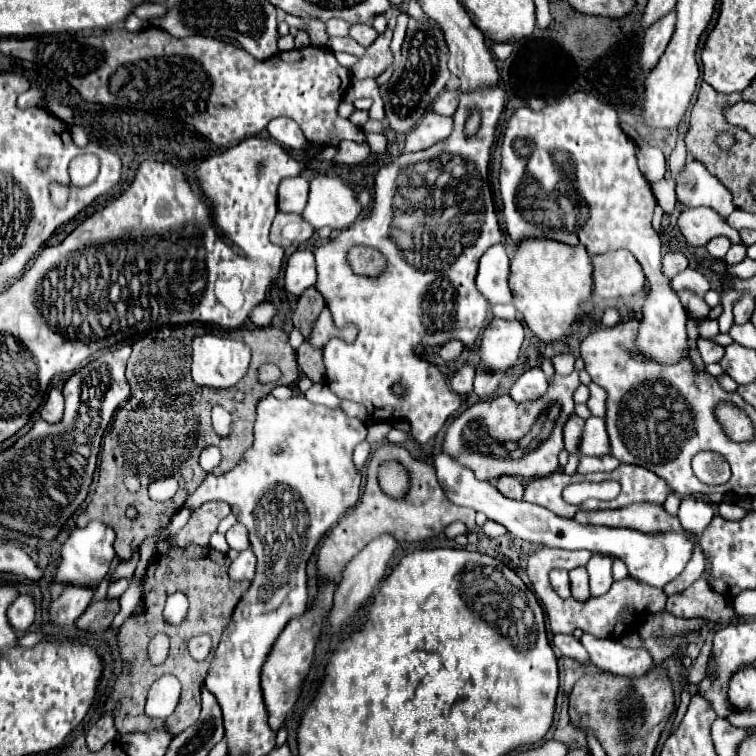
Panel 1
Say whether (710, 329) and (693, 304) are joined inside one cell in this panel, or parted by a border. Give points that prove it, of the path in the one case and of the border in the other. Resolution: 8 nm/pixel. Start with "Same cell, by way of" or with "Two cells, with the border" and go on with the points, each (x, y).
Two cells, with the border (699, 338), (699, 323), (707, 318)

